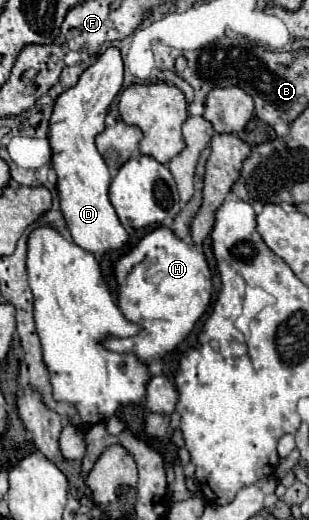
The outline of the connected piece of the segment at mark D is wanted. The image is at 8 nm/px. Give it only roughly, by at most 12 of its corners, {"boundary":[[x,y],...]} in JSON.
{"boundary":[[119,48],[57,96],[51,168],[71,238],[119,250],[129,234],[95,148],[123,86]]}

